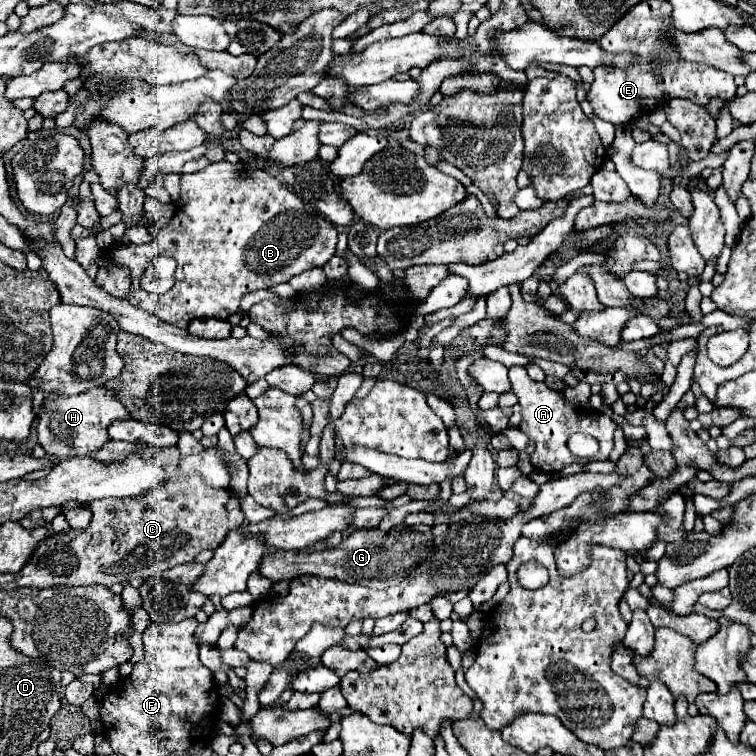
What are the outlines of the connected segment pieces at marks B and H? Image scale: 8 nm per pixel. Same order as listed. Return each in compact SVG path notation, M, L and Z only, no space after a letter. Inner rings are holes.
M217 162L217 164L209 164L205 170L199 170L199 172L193 172L193 174L181 174L181 202L183 206L177 208L177 212L173 214L173 218L163 226L159 228L157 232L153 232L153 240L149 244L129 244L129 242L115 242L113 246L109 246L103 254L107 254L109 258L113 258L119 266L127 268L129 274L131 274L131 292L129 293L129 302L157 318L161 318L163 322L167 324L173 324L177 328L187 328L189 322L193 318L217 318L217 320L227 320L231 314L235 314L239 310L239 304L241 304L241 298L253 290L265 290L265 288L271 288L275 284L281 284L281 282L289 282L293 276L309 270L309 268L315 268L315 266L323 266L327 264L333 256L335 256L335 246L337 246L337 230L331 222L327 222L323 216L319 216L311 206L307 206L297 194L293 194L285 184L281 184L277 178L273 178L271 174L267 174L265 170L259 170L259 168L245 168L245 166L239 166L239 164L231 164L231 162ZM157 254L163 254L163 256L171 256L177 260L177 270L175 270L175 284L169 294L163 294L163 296L155 296L151 292L145 292L139 284L141 280L141 274L145 272L145 268L151 264L151 260L157 256Z
M99 386L75 396L59 396L53 392L41 408L41 416L37 418L37 436L39 444L45 448L49 456L55 460L67 460L73 456L89 456L95 450L103 448L107 438L107 426L115 418L127 418L127 410L119 402L115 390L107 386Z

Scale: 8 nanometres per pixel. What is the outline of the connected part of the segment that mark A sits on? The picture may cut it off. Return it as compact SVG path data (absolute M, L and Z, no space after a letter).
M511 366L511 384L513 384L513 394L519 398L521 410L523 410L523 422L519 426L519 430L523 434L529 436L529 440L535 440L535 450L531 454L531 464L533 468L541 470L541 472L559 472L565 466L571 466L575 462L579 462L577 456L573 456L569 452L569 448L565 446L569 436L575 432L585 432L589 436L593 436L595 440L599 440L601 450L595 454L593 460L609 460L609 454L613 450L613 432L615 432L615 422L603 414L603 412L585 412L585 410L577 410L575 406L567 404L567 400L563 398L561 392L551 390L545 382L533 382L527 376L527 370L523 366Z

